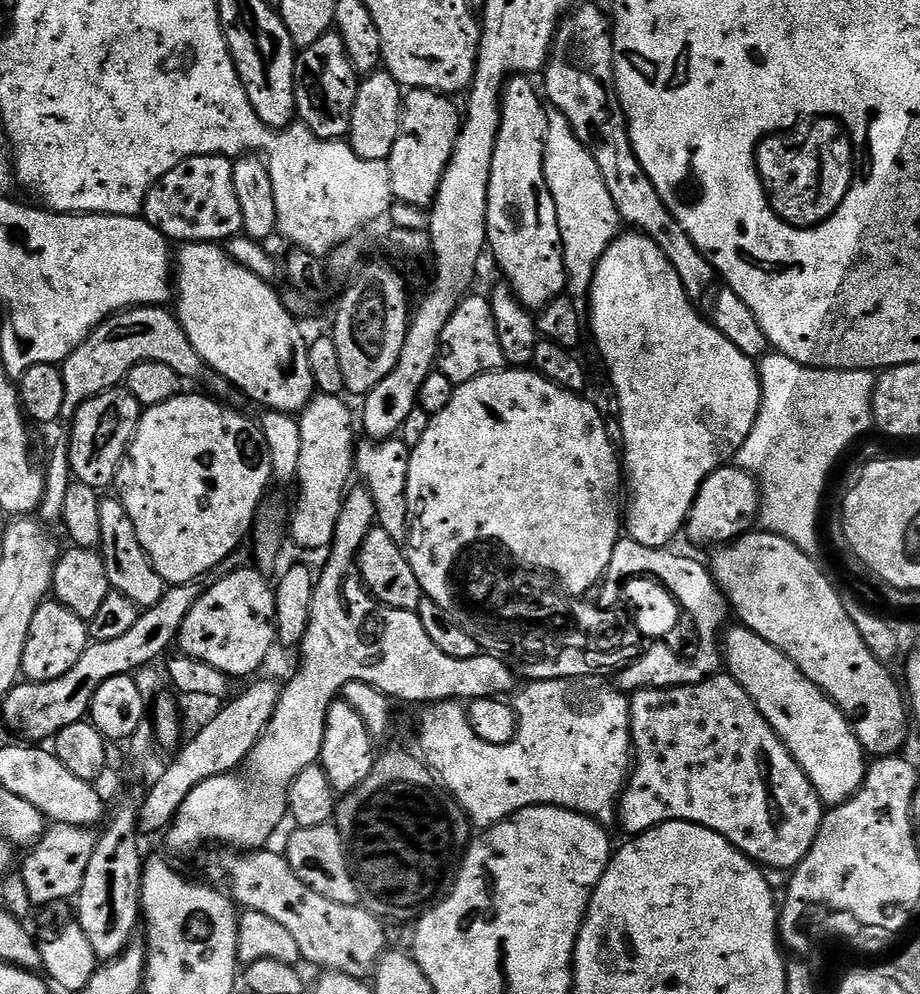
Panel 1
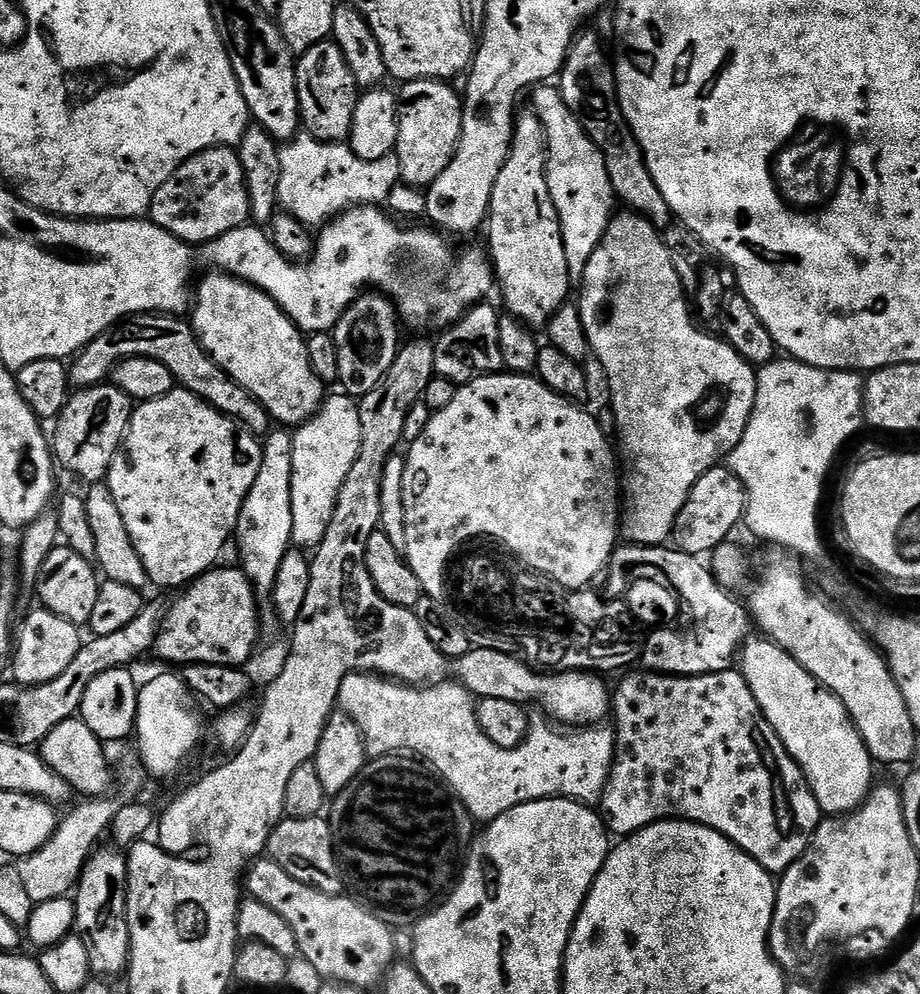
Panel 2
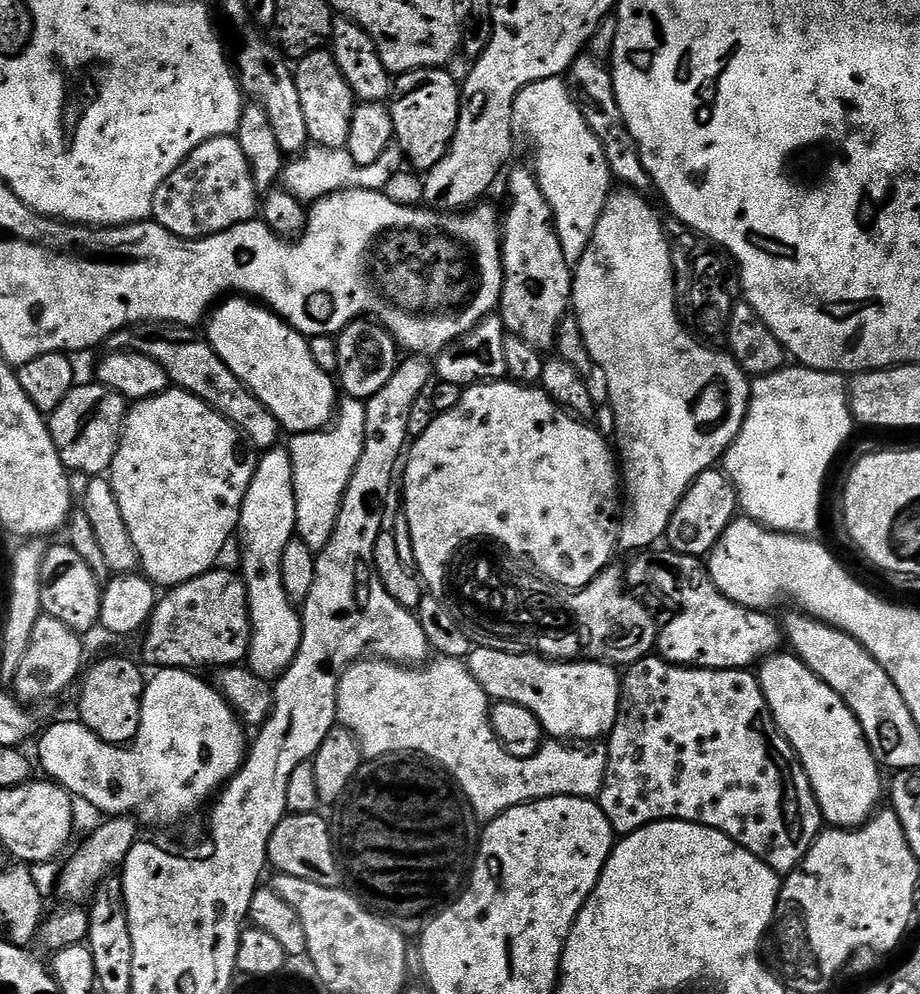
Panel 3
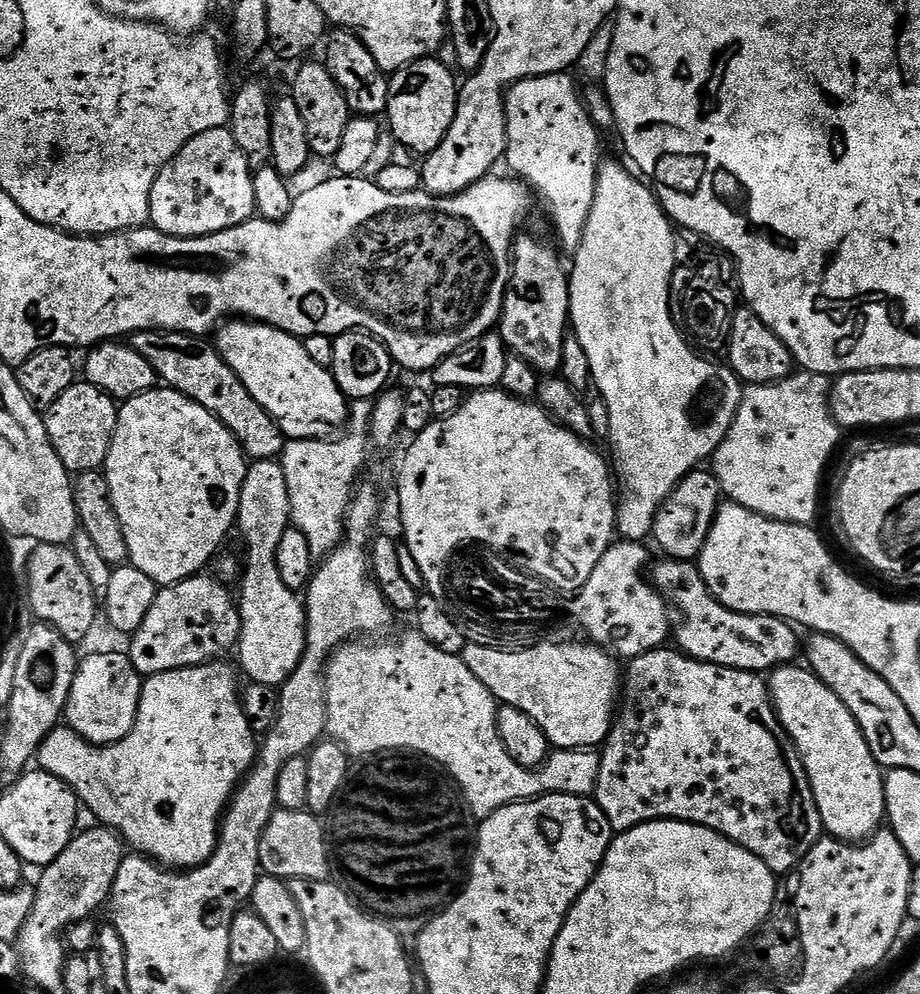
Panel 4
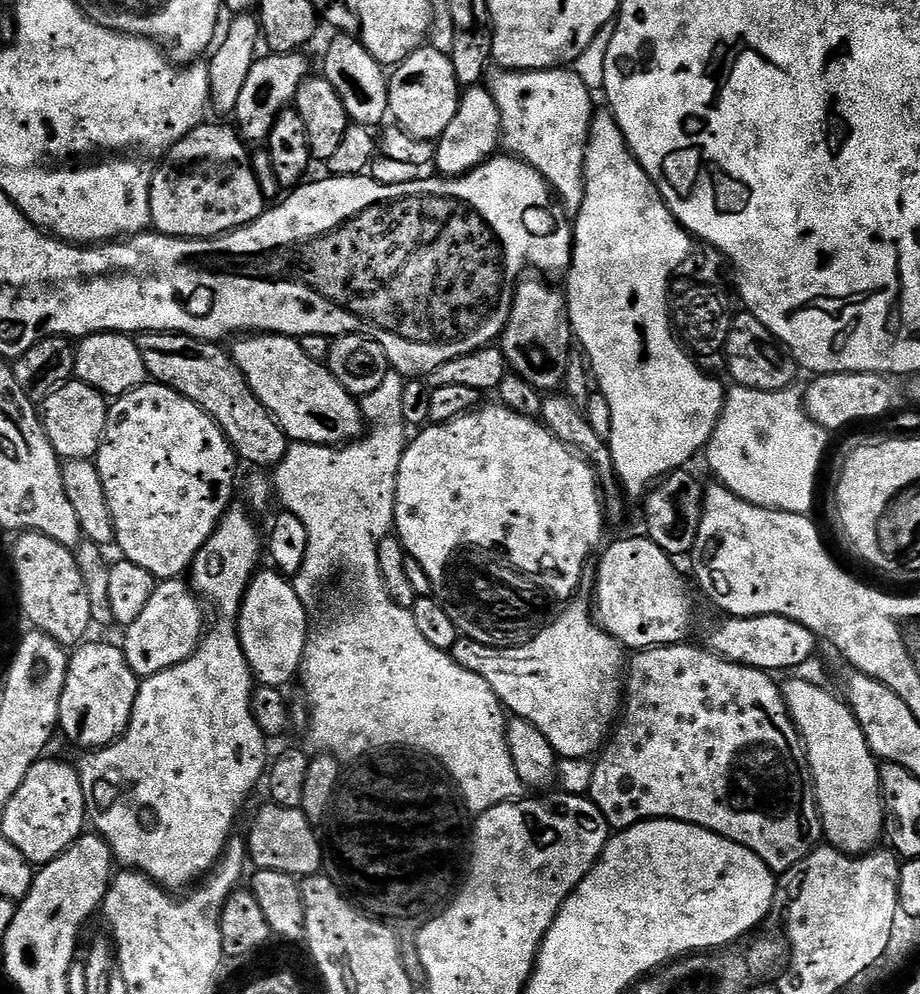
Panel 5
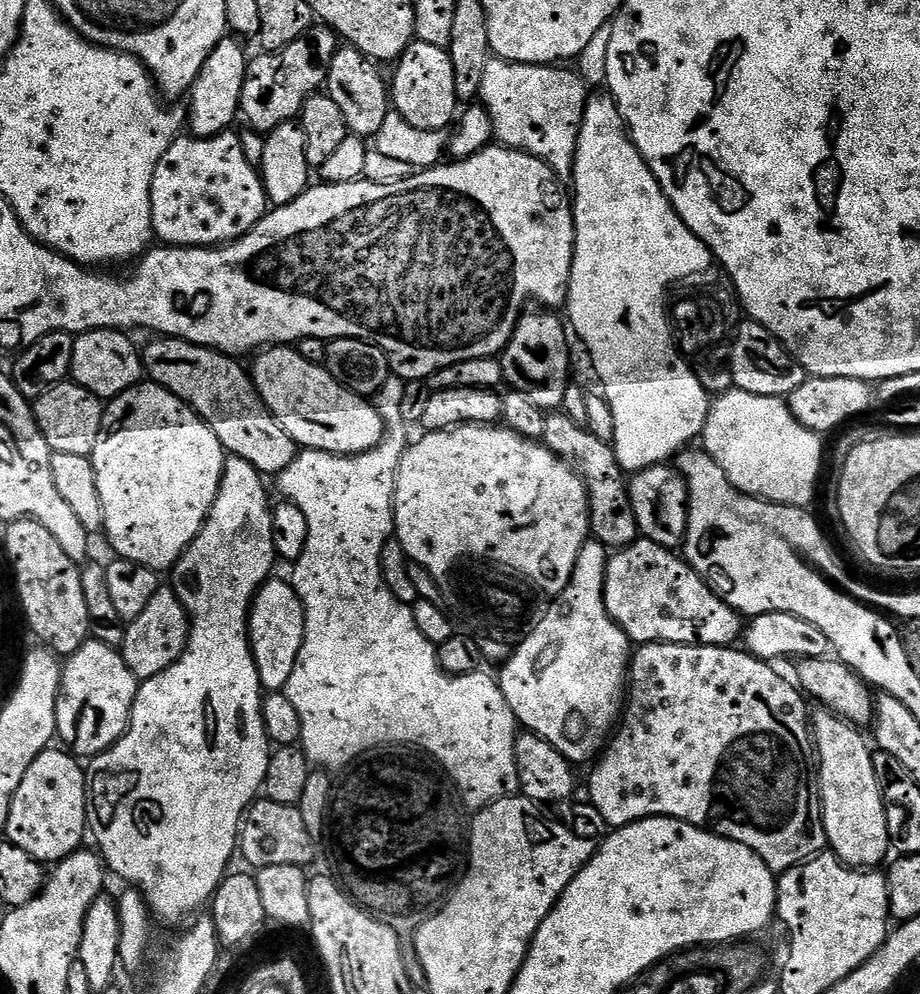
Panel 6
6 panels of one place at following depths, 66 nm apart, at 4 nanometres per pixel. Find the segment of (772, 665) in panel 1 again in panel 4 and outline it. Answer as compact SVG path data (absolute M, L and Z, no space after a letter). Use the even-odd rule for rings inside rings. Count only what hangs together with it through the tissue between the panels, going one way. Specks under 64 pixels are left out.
M781 666L771 673L767 681L768 691L772 697L772 706L780 725L784 727L800 755L812 793L818 806L820 823L829 837L845 842L863 842L885 823L884 811L884 772L874 758L858 722L850 710L817 678L807 667Z

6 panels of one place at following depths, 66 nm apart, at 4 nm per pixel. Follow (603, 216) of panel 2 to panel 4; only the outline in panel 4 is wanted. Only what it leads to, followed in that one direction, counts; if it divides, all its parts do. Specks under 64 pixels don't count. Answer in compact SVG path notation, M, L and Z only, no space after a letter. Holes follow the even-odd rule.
M555 72L549 76L532 76L529 80L517 80L515 84L511 85L507 89L504 96L504 117L506 118L506 138L508 139L508 147L506 149L506 164L509 164L514 171L515 175L519 177L521 181L529 189L534 190L536 188L535 195L541 196L544 199L544 204L548 207L548 212L552 215L552 224L556 227L556 236L560 239L559 247L565 248L568 254L575 254L578 250L578 246L582 242L582 234L586 230L586 222L590 218L590 210L594 206L594 194L596 193L596 175L600 172L600 165L602 163L602 155L600 156L600 136L595 124L592 123L590 117L588 117L588 110L585 101L576 93L576 84L571 80L571 75L568 72Z

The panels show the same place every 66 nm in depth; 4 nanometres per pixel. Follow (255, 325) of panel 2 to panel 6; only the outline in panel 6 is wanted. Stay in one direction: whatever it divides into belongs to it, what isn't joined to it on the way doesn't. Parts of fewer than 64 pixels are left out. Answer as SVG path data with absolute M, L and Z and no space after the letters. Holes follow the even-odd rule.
M272 346L257 356L250 379L269 412L301 449L357 456L382 442L384 419L375 403L339 384L324 364L306 362L292 346Z

